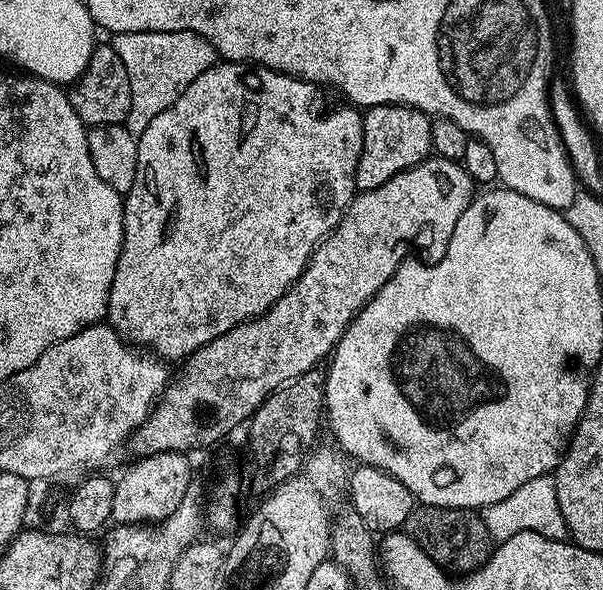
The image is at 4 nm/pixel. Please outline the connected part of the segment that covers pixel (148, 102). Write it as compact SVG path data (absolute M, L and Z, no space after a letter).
M191 31L118 32L111 40L123 61L131 83L131 107L124 126L132 136L141 136L156 114L174 104L179 96L205 70L216 63L217 55L201 36Z

